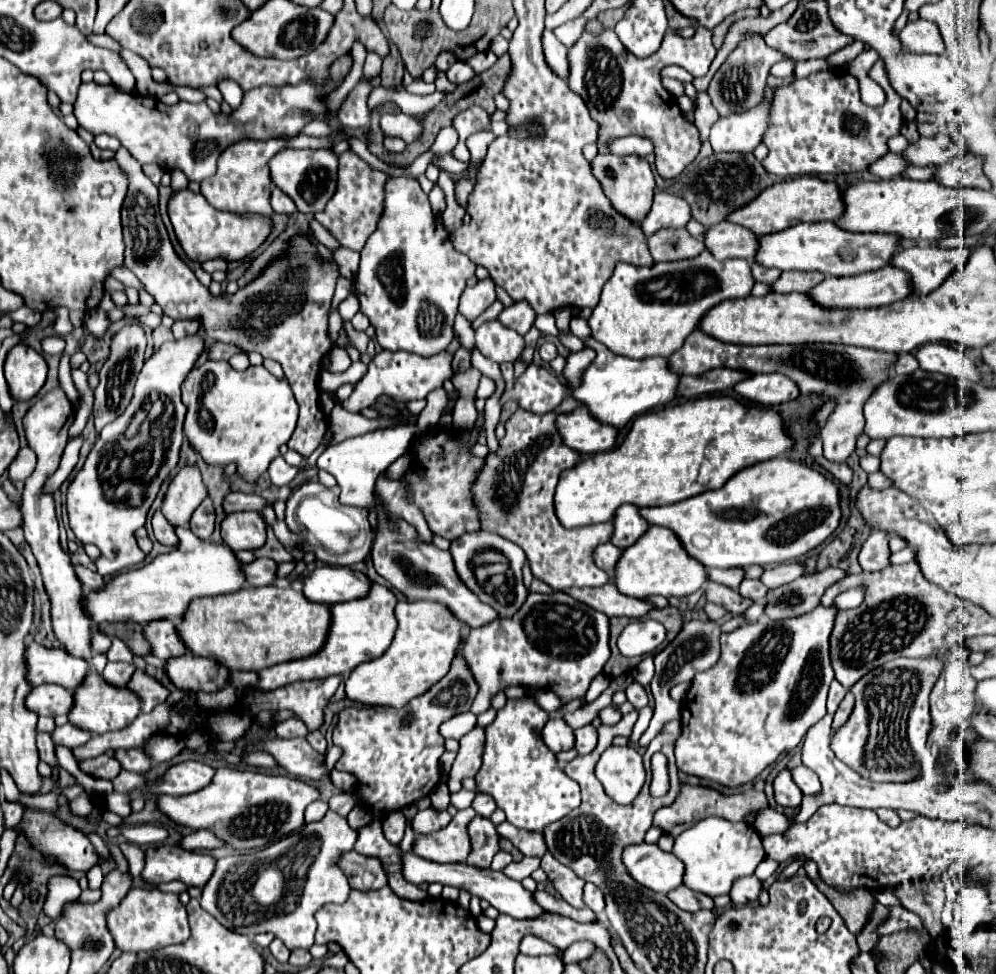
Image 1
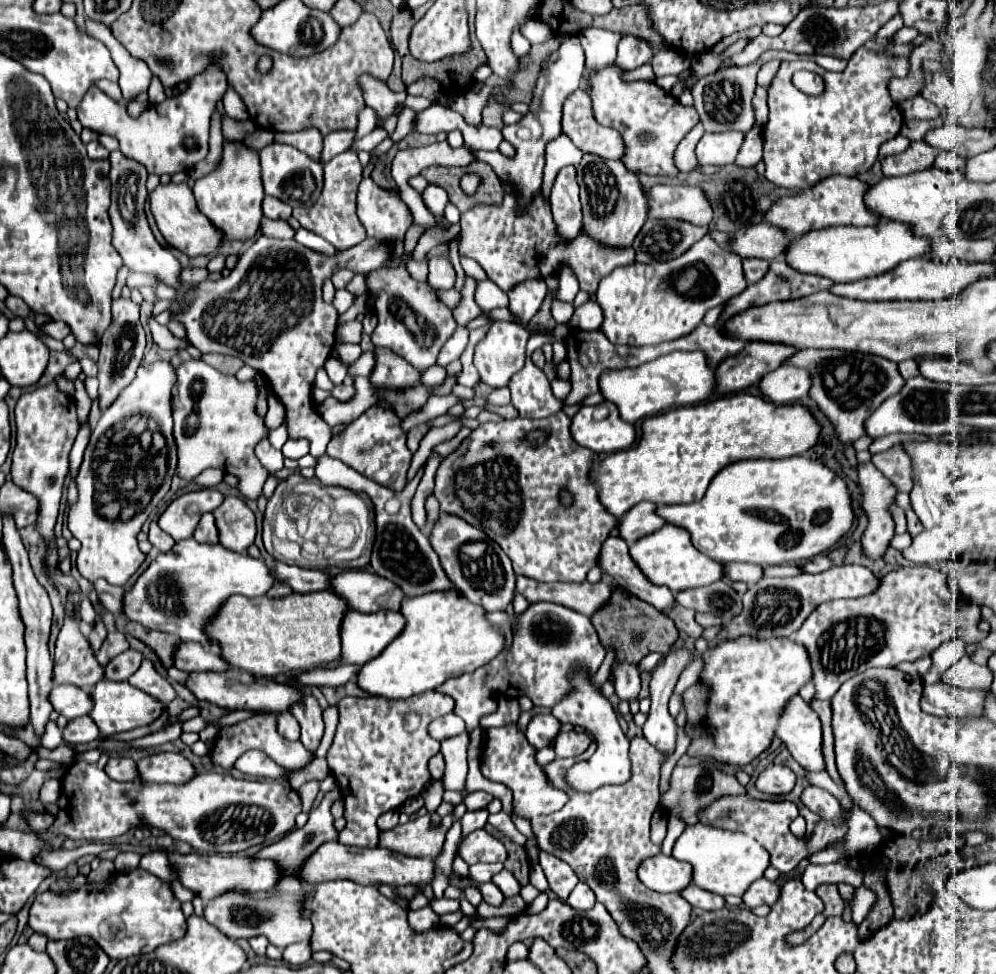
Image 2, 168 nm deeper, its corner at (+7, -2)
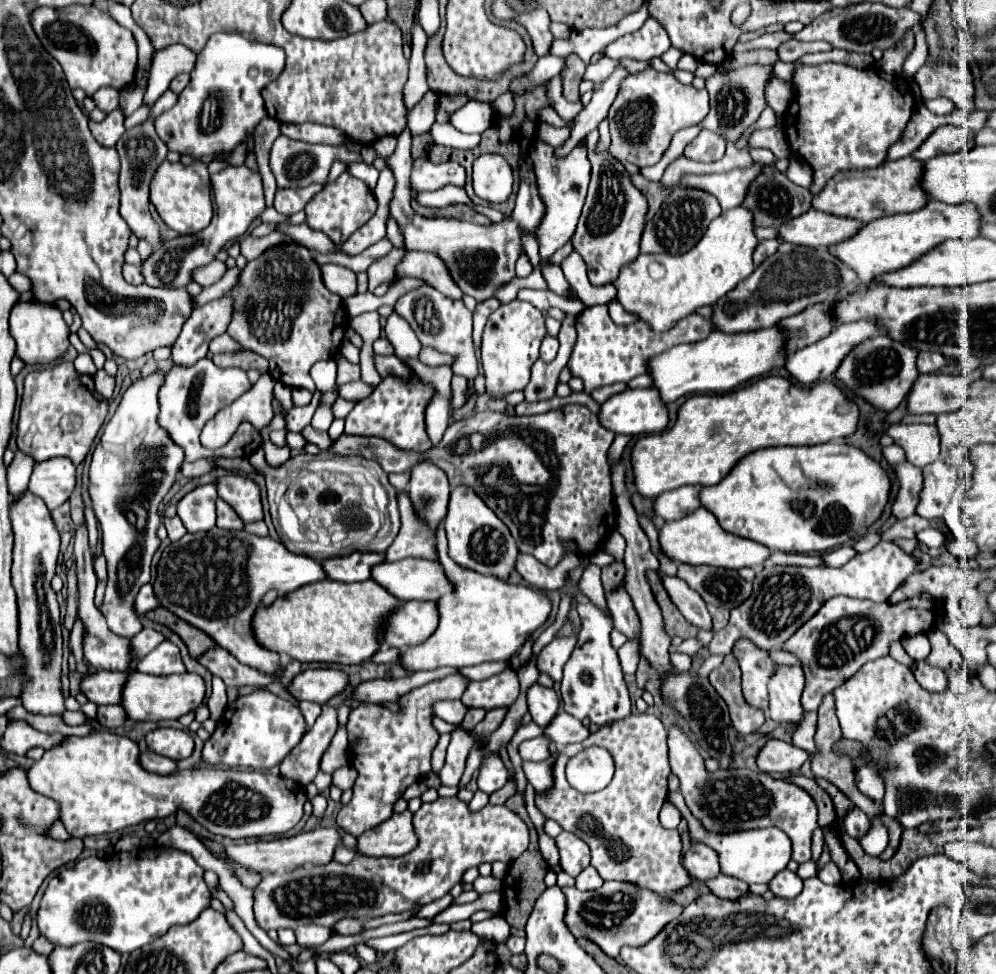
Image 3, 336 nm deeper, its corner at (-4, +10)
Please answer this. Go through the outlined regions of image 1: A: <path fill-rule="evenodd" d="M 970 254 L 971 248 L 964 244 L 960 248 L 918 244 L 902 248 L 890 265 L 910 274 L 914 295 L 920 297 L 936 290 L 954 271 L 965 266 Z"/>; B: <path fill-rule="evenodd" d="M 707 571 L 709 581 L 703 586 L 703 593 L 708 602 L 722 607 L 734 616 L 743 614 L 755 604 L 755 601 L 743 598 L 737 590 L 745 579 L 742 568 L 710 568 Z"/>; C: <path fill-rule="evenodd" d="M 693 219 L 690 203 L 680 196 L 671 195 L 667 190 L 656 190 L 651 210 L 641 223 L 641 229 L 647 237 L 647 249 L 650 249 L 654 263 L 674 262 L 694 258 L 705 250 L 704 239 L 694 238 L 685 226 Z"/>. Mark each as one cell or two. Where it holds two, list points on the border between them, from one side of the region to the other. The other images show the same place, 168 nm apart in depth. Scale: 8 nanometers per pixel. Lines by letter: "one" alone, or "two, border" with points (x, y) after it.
A: one
B: two, border (709, 581), (717, 581), (736, 589)
C: two, border (684, 227), (663, 227), (646, 236)

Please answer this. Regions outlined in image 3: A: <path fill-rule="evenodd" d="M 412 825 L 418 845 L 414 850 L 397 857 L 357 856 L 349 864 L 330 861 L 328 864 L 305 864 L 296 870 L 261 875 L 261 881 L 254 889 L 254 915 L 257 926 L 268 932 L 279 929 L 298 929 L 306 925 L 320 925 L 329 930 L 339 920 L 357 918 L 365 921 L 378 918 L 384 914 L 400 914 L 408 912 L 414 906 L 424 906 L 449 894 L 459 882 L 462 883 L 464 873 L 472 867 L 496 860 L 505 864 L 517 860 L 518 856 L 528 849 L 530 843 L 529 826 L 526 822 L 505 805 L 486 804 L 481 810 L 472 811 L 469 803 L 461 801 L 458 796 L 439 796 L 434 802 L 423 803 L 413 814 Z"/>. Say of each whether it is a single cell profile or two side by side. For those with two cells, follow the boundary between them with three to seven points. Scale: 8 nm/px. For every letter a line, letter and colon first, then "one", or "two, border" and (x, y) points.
A: one

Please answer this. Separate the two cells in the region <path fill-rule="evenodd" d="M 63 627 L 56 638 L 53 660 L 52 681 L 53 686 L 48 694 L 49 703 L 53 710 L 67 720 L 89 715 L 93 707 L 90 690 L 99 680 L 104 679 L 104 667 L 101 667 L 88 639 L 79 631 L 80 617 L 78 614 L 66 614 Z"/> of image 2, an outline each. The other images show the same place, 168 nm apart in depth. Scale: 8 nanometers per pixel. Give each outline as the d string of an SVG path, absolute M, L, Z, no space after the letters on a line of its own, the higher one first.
M66 614L63 627L56 638L53 660L52 681L54 685L73 685L90 693L99 680L104 679L104 667L101 667L88 639L79 631L78 614Z
M53 685L48 700L55 712L70 721L89 715L93 707L90 693L73 685Z

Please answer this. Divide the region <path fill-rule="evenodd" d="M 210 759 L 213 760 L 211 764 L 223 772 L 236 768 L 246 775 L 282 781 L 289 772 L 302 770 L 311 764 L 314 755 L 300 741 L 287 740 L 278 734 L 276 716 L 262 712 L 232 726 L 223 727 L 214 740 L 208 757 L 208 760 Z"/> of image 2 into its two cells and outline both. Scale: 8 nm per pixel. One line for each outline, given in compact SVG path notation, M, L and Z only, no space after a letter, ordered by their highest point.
M267 712L253 715L252 718L242 720L232 726L225 726L219 731L214 740L213 748L209 754L208 760L213 760L213 766L217 766L219 770L228 772L234 768L235 761L243 755L244 752L251 750L262 751L271 761L282 766L285 770L298 771L311 764L314 760L314 755L307 750L300 741L287 740L278 734L276 729L276 716Z
M255 749L244 752L243 755L235 761L234 768L246 775L278 781L285 780L289 773L285 768L266 757L262 751Z

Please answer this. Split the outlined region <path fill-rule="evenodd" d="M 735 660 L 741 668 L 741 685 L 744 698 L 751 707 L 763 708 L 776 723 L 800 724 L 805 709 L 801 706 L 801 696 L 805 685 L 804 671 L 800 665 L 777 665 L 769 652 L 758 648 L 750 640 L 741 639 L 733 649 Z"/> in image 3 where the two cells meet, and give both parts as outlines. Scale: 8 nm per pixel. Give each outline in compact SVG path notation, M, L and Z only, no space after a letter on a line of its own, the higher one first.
M738 640L734 645L733 655L741 668L742 692L747 704L767 711L769 705L767 684L774 675L777 664L771 660L768 651L758 648L750 640Z
M777 665L767 684L767 713L773 721L780 725L800 724L805 712L801 706L804 685L805 676L800 665Z

